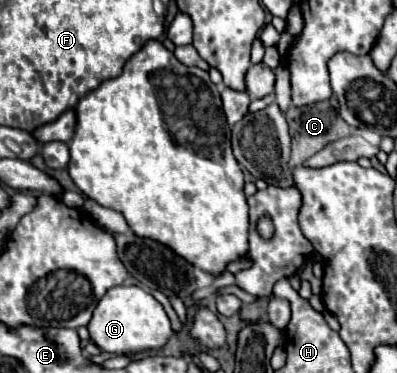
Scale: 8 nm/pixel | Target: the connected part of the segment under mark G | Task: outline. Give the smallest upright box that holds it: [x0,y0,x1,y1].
[88,285,172,353]

